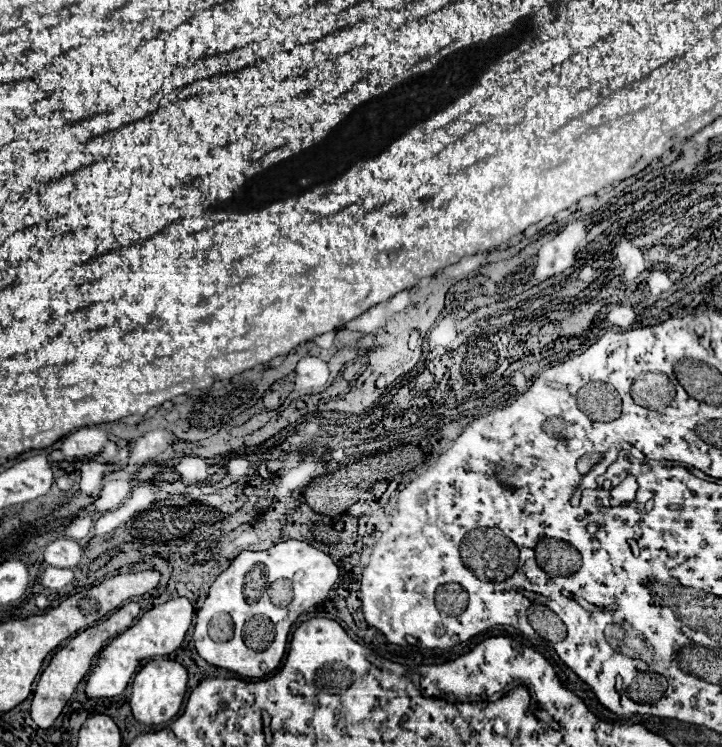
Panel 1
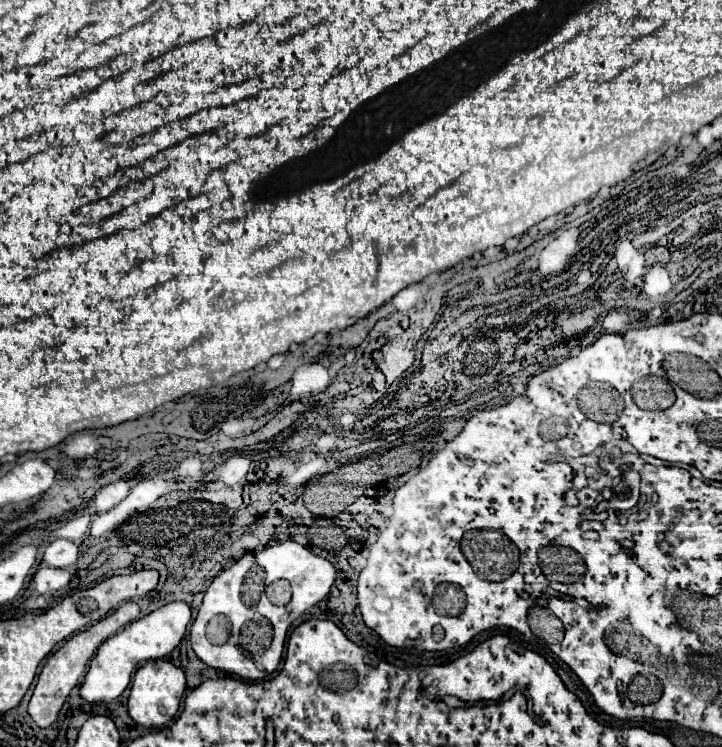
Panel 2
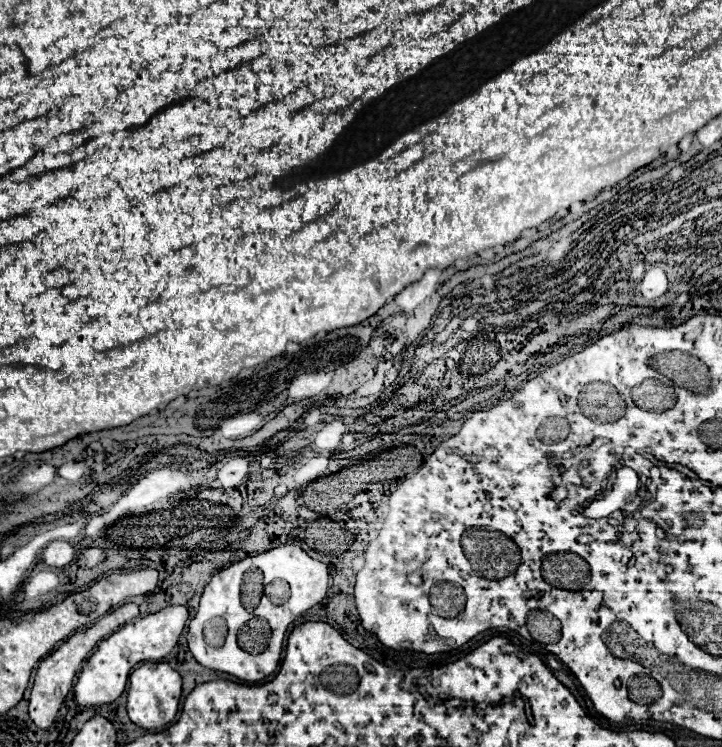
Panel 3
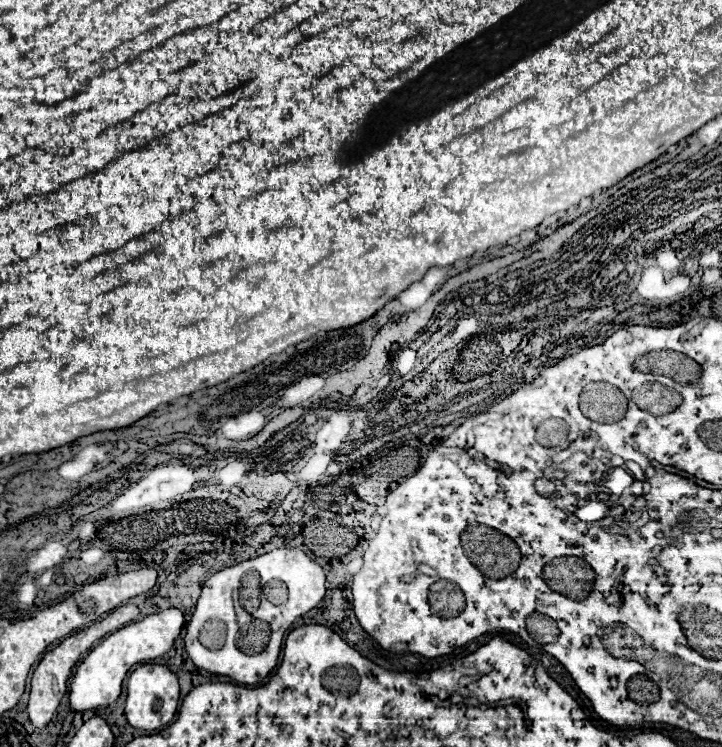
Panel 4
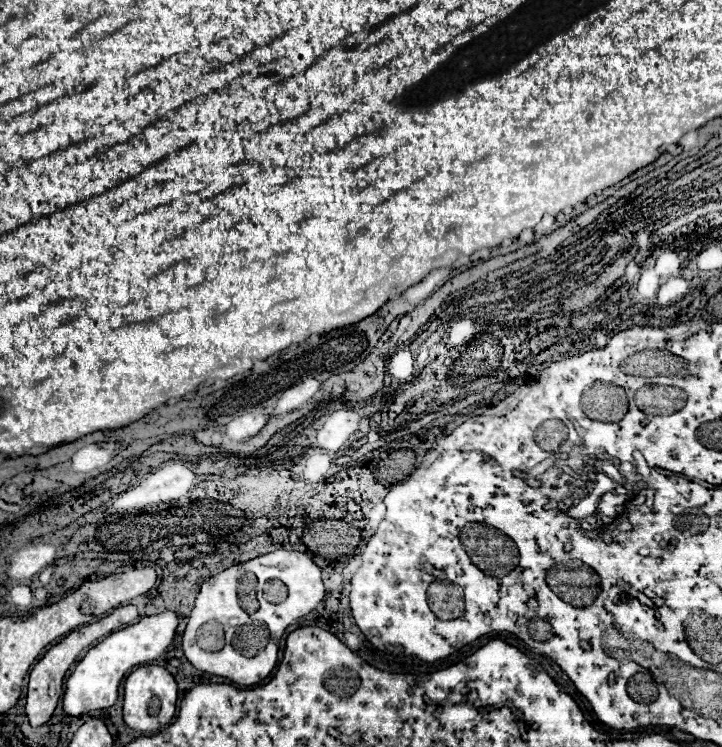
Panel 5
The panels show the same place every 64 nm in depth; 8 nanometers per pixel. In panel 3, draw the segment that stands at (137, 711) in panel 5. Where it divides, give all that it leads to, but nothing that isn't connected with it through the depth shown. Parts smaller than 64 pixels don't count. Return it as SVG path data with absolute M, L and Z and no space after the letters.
M166 662L144 664L136 668L128 678L128 716L140 728L160 728L174 720L182 694L182 678Z

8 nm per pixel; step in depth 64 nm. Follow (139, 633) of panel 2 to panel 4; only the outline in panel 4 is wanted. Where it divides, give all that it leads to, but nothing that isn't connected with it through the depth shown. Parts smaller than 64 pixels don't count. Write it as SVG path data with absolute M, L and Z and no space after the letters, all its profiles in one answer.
M168 608L158 614L150 614L140 622L128 624L108 636L104 642L94 646L90 654L80 662L76 668L76 674L70 680L70 692L68 692L68 702L72 712L84 712L84 710L94 710L100 706L110 706L112 702L118 700L122 692L122 680L130 672L134 664L148 662L154 658L164 656L174 640L180 636L184 624L184 614L178 608Z

